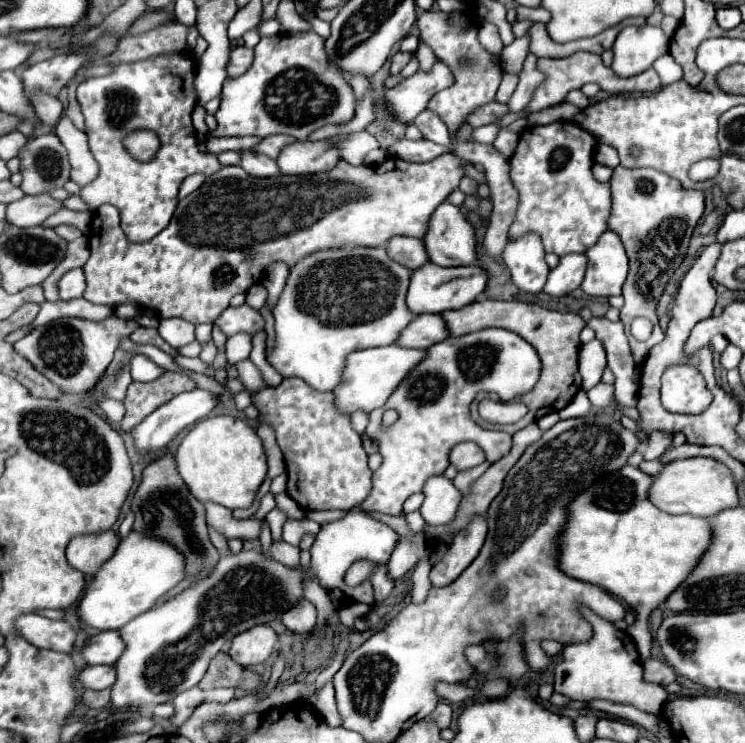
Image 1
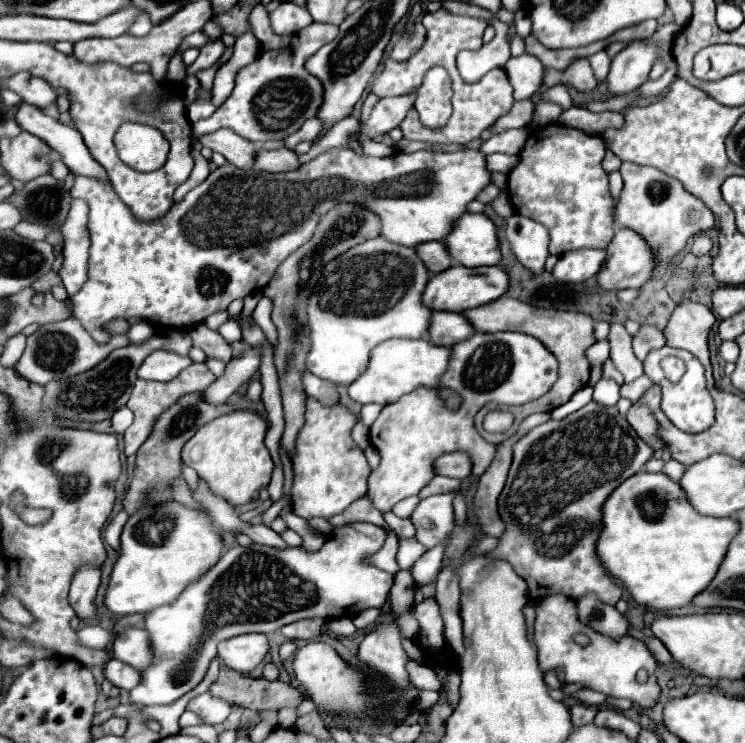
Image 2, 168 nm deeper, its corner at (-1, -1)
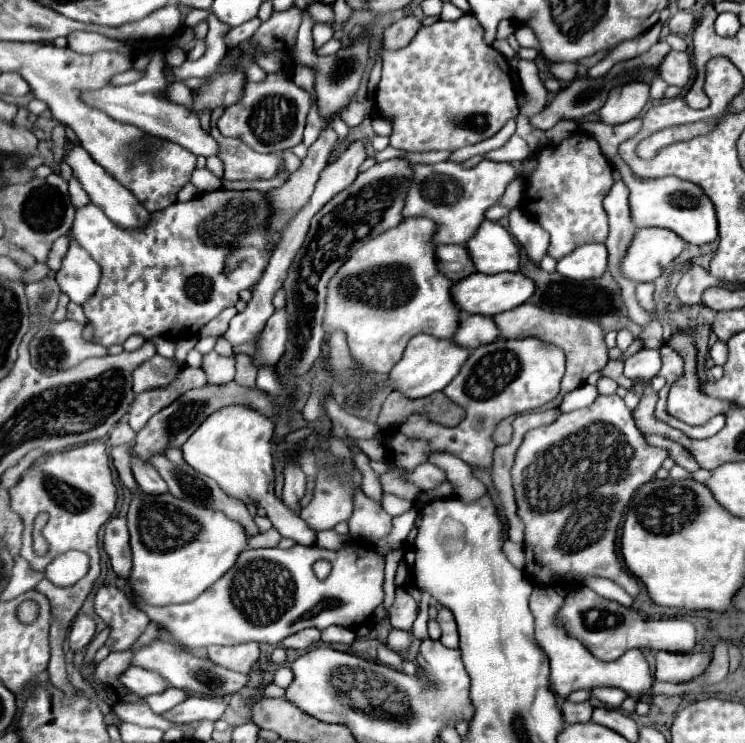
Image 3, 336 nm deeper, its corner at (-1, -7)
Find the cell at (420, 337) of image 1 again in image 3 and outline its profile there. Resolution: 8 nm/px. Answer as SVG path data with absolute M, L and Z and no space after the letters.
M470 315L460 319L460 329L456 329L452 341L464 349L476 349L480 345L492 343L498 339L498 329L490 317Z

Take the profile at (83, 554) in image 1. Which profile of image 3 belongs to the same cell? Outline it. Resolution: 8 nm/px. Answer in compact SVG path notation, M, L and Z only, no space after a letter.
M86 613L78 615L74 619L70 631L68 631L68 645L70 645L70 649L72 651L82 651L92 641L94 633L96 633L96 621L90 615L86 615Z

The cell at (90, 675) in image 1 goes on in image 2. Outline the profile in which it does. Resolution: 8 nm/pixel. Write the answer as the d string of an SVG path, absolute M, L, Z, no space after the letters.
M110 659L108 665L104 667L104 675L108 681L112 681L118 689L132 689L140 683L140 671L118 661L118 659Z

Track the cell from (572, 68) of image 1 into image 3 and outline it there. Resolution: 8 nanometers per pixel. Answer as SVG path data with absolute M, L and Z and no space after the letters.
M670 51L664 61L660 63L660 77L668 83L668 85L676 85L676 87L684 87L690 79L690 55L686 51Z

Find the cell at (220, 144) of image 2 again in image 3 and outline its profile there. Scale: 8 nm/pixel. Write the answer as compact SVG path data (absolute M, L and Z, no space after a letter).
M154 51L152 61L146 67L146 75L140 81L136 81L132 85L124 85L124 87L108 85L98 91L90 91L90 93L86 93L86 101L92 107L108 113L112 119L116 119L120 123L130 123L134 127L140 127L146 133L156 133L156 137L160 137L160 139L168 139L168 141L174 141L174 143L186 147L196 157L198 155L204 155L204 157L218 155L218 141L202 129L198 117L194 113L190 113L186 107L172 103L166 97L166 89L170 87L170 83L166 81L166 77L162 73L164 65L166 65L164 53Z

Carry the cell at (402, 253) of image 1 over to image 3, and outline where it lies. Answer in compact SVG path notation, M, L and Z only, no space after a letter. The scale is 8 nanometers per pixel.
M440 245L436 249L436 261L440 273L444 273L450 281L460 281L476 271L464 245Z

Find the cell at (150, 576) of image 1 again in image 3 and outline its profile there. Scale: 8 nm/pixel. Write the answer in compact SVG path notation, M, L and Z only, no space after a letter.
M170 493L136 495L128 511L128 531L130 531L130 547L132 547L132 573L128 577L130 591L134 591L136 597L142 599L142 603L156 607L194 601L236 563L236 557L246 549L246 541L248 541L242 525L230 521L224 513L192 505Z

